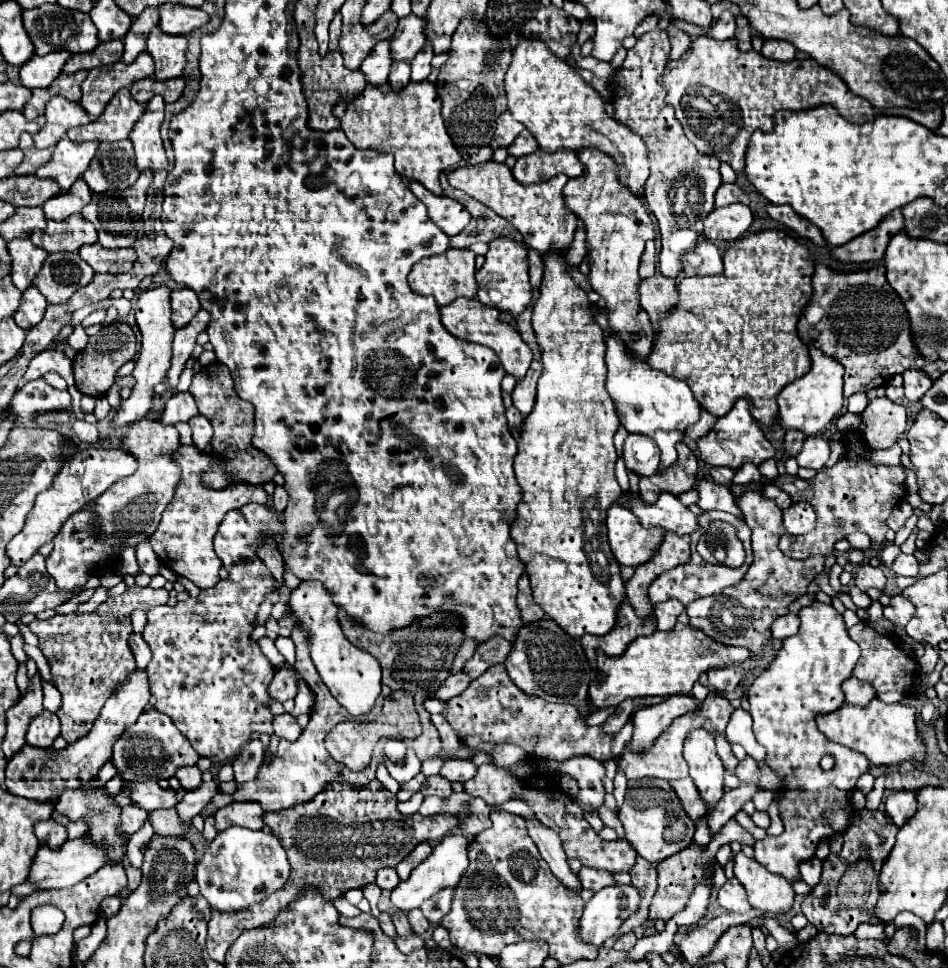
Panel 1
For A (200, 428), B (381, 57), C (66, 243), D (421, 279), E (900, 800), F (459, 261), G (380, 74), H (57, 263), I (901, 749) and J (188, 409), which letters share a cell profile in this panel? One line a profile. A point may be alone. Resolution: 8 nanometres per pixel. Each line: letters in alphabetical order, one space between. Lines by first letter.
A
B G
C
D F
E
H
I
J

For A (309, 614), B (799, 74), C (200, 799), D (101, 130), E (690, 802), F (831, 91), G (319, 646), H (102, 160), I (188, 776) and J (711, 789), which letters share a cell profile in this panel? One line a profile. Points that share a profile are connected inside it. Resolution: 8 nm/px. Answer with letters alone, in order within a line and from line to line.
A G
B F
C
D
E
H
I
J

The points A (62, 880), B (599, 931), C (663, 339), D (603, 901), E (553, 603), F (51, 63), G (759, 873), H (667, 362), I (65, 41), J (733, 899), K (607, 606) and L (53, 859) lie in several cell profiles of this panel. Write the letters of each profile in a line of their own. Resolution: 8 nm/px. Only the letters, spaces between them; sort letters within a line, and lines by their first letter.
A L
B D
C H
E K
F
G
I
J

